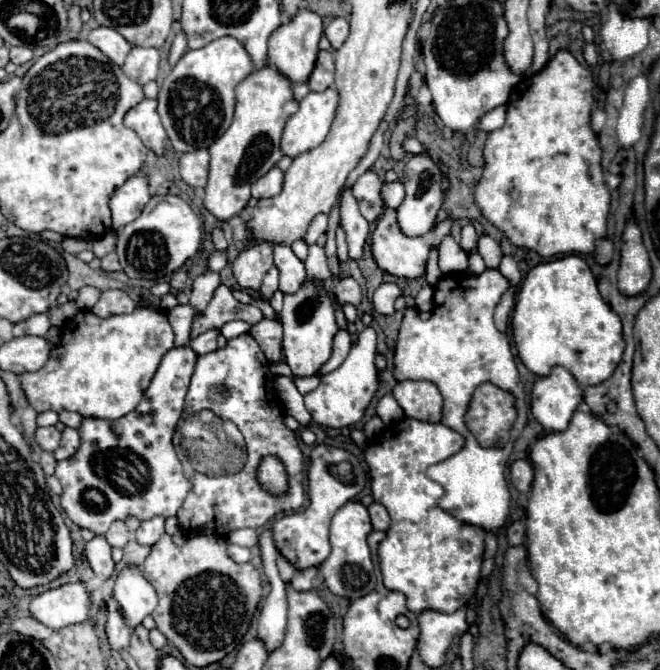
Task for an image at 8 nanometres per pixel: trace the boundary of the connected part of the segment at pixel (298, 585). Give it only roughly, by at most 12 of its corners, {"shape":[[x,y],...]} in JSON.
{"shape":[[316,568],[298,570],[290,584],[298,592],[312,590]]}

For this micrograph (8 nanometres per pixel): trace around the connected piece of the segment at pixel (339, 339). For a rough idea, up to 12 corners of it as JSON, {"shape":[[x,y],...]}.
{"shape":[[338,330],[334,336],[332,356],[316,374],[336,370],[346,360],[350,346],[350,334]]}

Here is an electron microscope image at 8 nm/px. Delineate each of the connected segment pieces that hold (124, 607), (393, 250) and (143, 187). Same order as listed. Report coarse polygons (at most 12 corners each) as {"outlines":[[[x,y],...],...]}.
{"outlines":[[[140,568],[116,576],[114,598],[128,628],[138,628],[158,604]],[[388,208],[372,234],[378,266],[398,278],[426,274],[426,238],[406,238]],[[128,178],[108,200],[112,228],[138,218],[148,204],[148,178]]]}

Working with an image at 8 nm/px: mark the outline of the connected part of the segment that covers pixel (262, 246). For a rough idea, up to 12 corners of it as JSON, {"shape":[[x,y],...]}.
{"shape":[[248,240],[232,262],[242,288],[258,290],[274,244]]}

